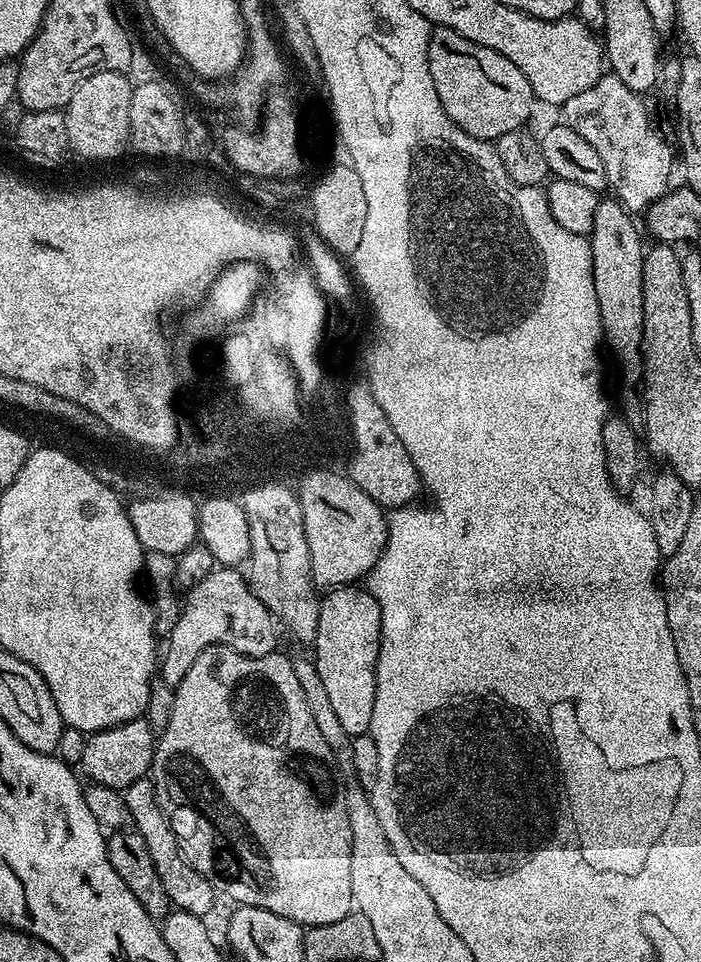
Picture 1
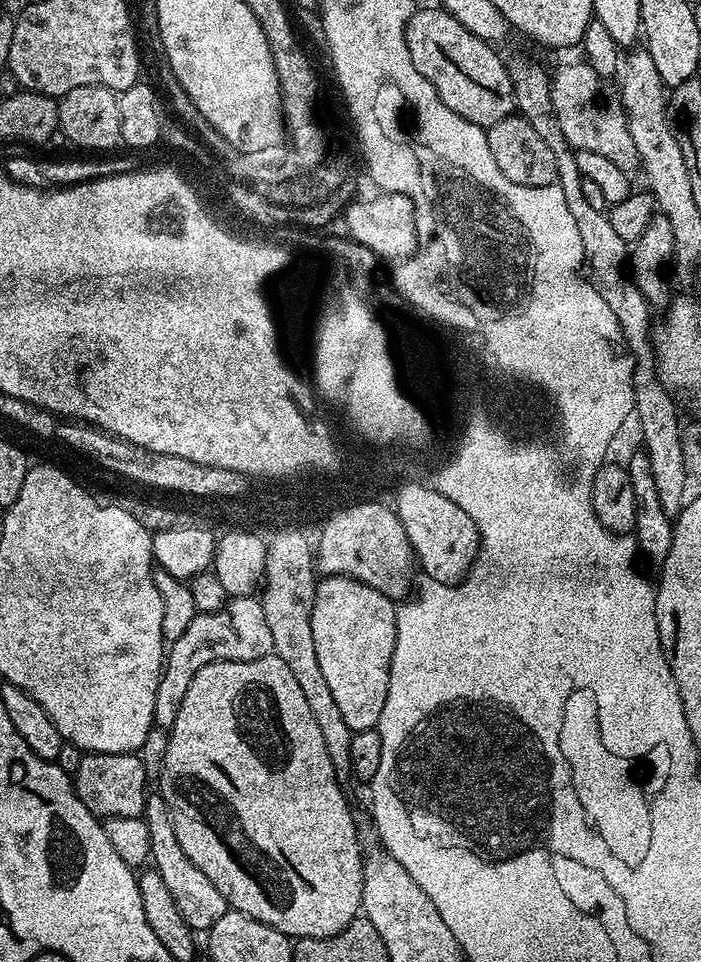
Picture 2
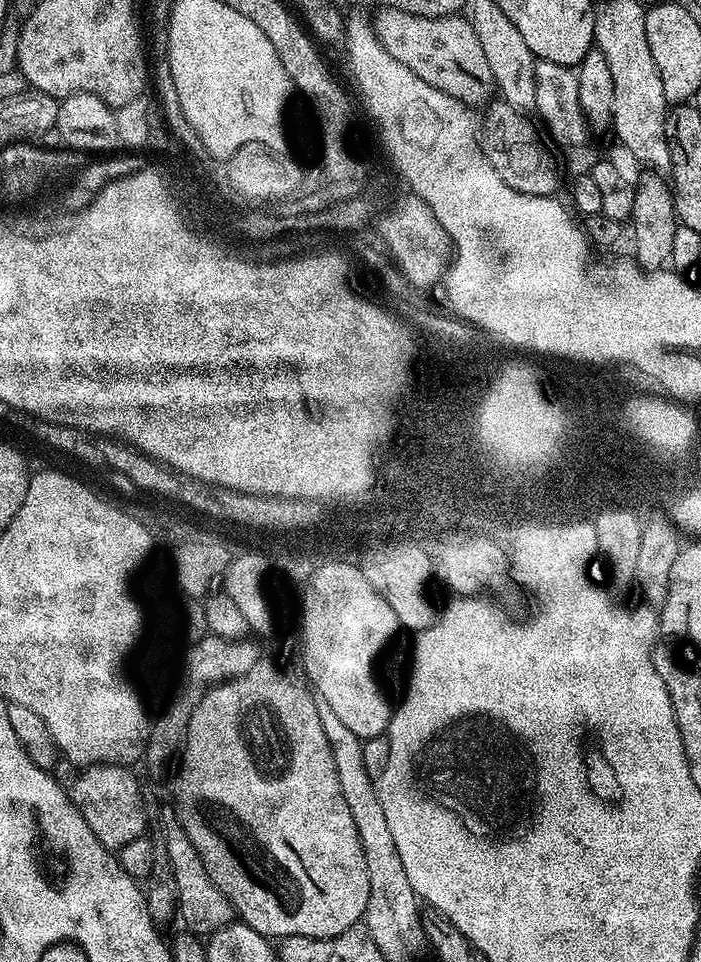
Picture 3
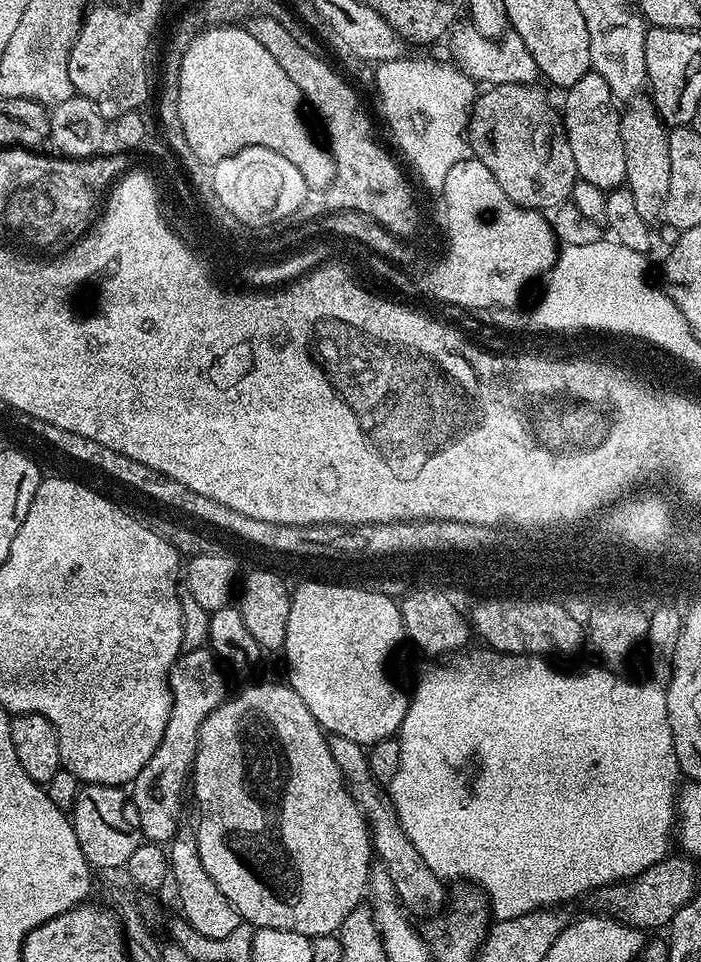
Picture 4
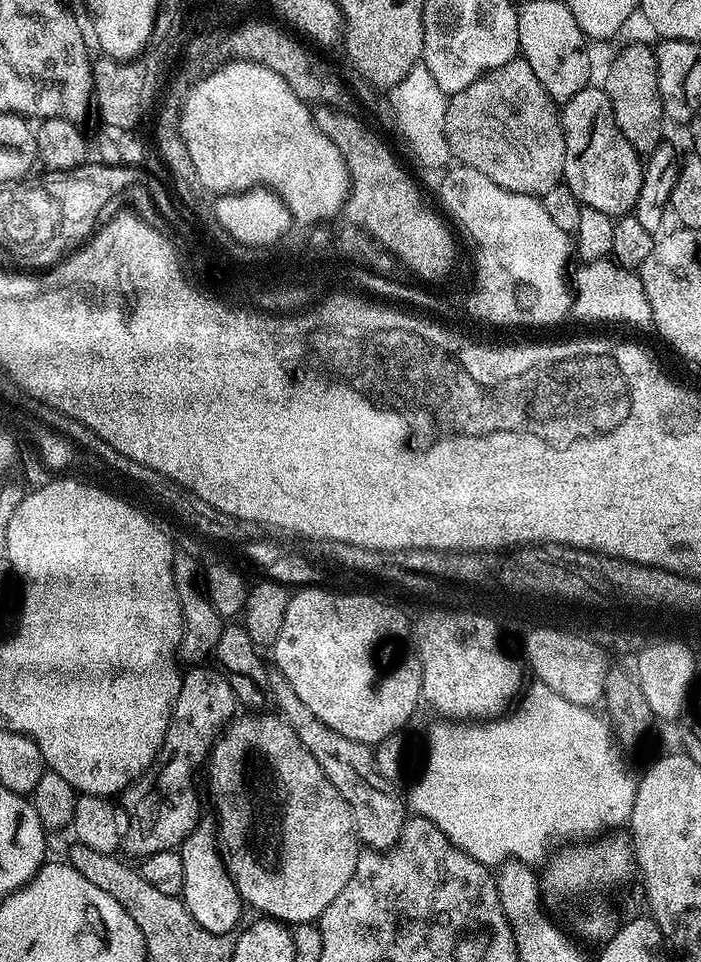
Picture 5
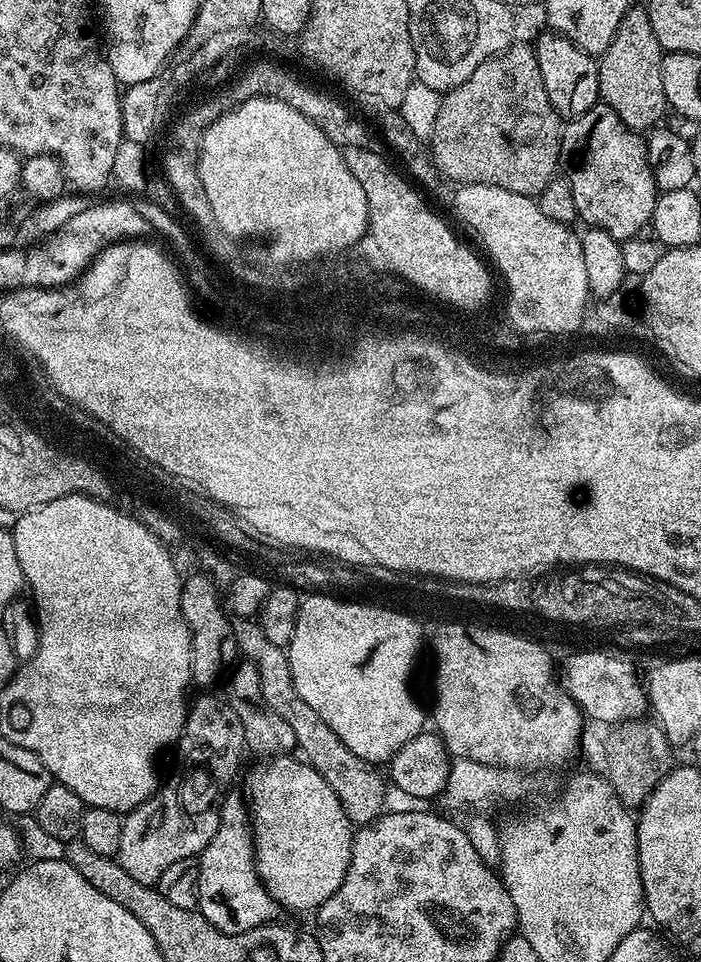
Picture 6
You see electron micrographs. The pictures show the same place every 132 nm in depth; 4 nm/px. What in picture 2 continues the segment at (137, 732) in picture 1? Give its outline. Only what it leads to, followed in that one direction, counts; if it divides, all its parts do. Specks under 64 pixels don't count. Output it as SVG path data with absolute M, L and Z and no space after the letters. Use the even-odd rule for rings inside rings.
M135 752L85 754L82 762L78 762L78 770L74 774L76 793L82 806L86 806L86 810L90 810L97 818L143 817L144 804L149 798L150 789L148 789L148 768L139 760L140 758Z

